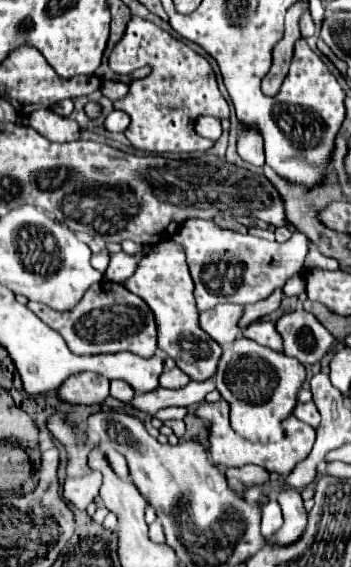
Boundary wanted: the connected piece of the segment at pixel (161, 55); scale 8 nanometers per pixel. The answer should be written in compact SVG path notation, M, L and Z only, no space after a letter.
M133 16L131 24L127 24L123 40L113 48L109 62L151 64L151 74L131 82L129 94L115 102L117 110L131 116L125 136L137 150L153 154L207 152L213 146L211 140L197 136L193 122L199 116L215 116L219 120L229 118L229 106L217 88L215 72L205 56L193 52L187 44L173 38L153 22Z

